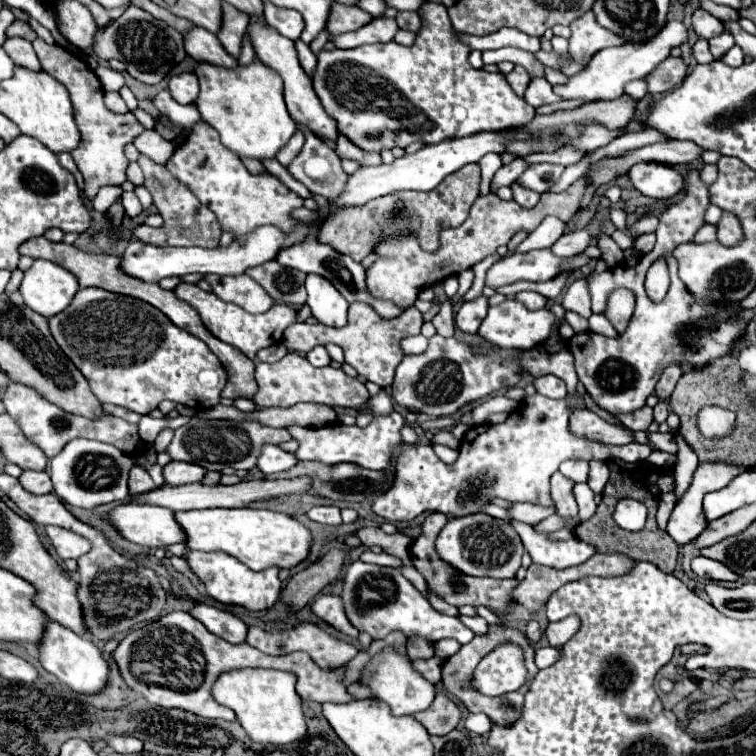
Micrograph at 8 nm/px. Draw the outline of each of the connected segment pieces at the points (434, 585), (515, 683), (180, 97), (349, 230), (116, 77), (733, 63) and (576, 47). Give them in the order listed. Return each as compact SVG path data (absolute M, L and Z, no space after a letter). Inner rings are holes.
M430 513L424 519L422 533L410 549L410 559L412 559L414 567L424 575L430 591L436 593L438 597L442 597L446 603L450 603L454 607L462 607L462 605L486 607L486 609L494 611L496 615L506 615L514 605L512 591L516 589L518 581L516 579L472 579L470 575L460 575L458 571L452 571L452 567L446 567L444 563L440 563L440 557L436 555L436 549L434 549L434 541L446 523L448 523L446 515L440 515L440 513Z
M504 643L496 651L484 657L472 673L472 689L496 697L510 691L516 691L526 681L526 667L522 661L522 651L518 645Z
M180 73L170 77L170 93L172 97L180 103L194 103L198 97L198 83L196 83L196 75L194 73Z
M470 163L468 167L462 167L456 175L444 179L438 187L438 193L436 189L428 193L398 191L384 199L374 199L364 207L350 207L348 211L340 211L340 215L332 215L332 219L328 219L328 223L320 227L316 241L330 245L334 251L340 251L342 255L350 255L358 263L366 255L374 253L376 243L386 239L388 235L390 237L418 235L420 245L424 249L436 249L438 233L442 229L458 227L466 221L474 199L480 195L478 191L480 191L480 165Z
M98 67L96 75L100 79L100 83L104 85L106 91L120 91L124 87L124 77L122 73L114 71L114 69L106 69L106 67Z
M734 45L734 47L728 51L728 55L724 55L724 63L728 63L730 67L740 67L740 65L744 63L744 53L742 53L742 49Z
M586 11L580 19L576 19L572 25L572 37L570 37L570 55L576 63L586 65L594 53L606 47L616 47L628 43L626 37L616 35L604 27L598 25L592 11Z

